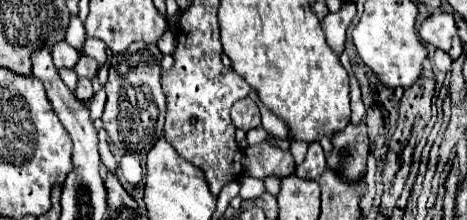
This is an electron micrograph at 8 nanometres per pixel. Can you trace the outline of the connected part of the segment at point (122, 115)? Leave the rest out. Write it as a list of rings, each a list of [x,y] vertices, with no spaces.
[[[134,42],[126,52],[114,54],[112,68],[104,90],[108,92],[106,110],[102,116],[104,128],[112,142],[132,154],[146,154],[154,142],[162,136],[164,114],[166,114],[166,98],[160,88],[160,60],[162,52],[156,44]]]

